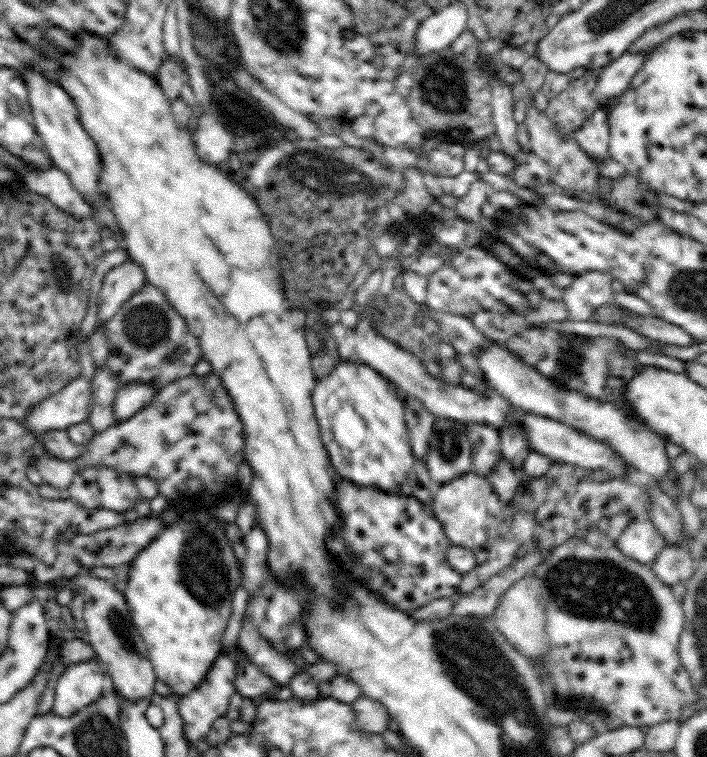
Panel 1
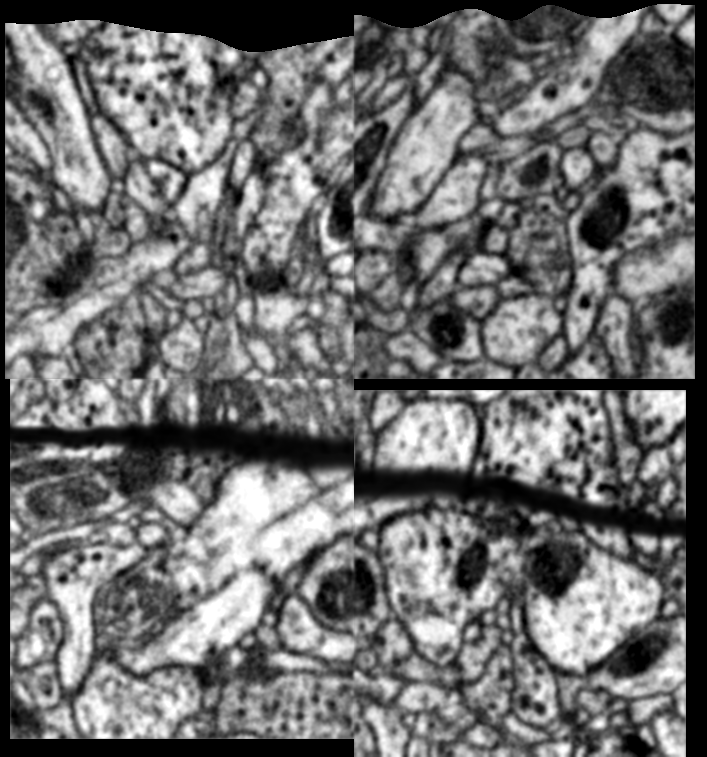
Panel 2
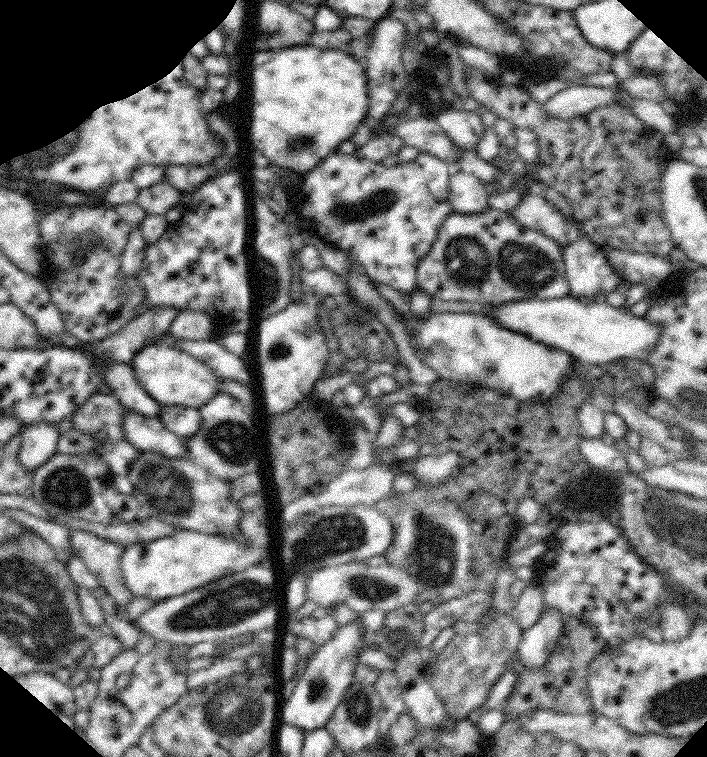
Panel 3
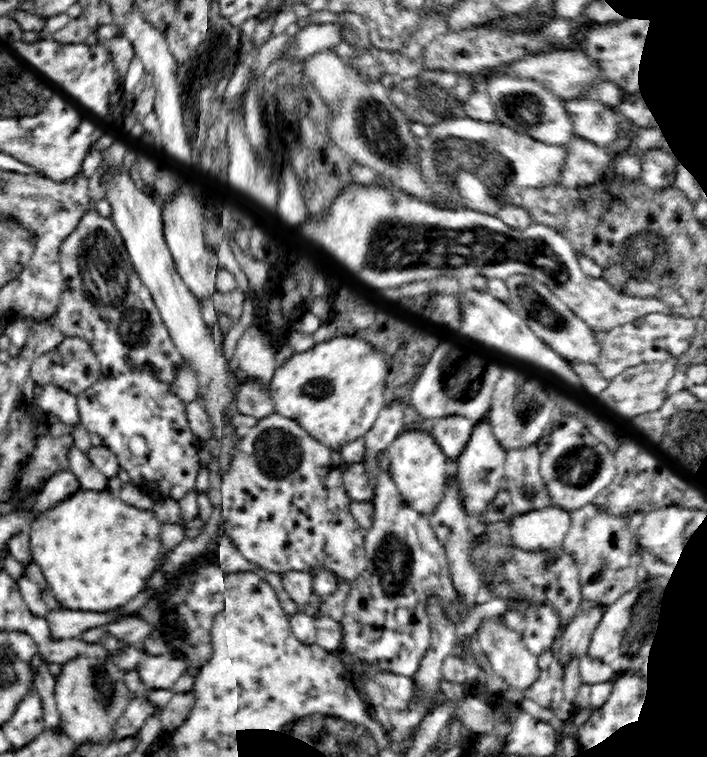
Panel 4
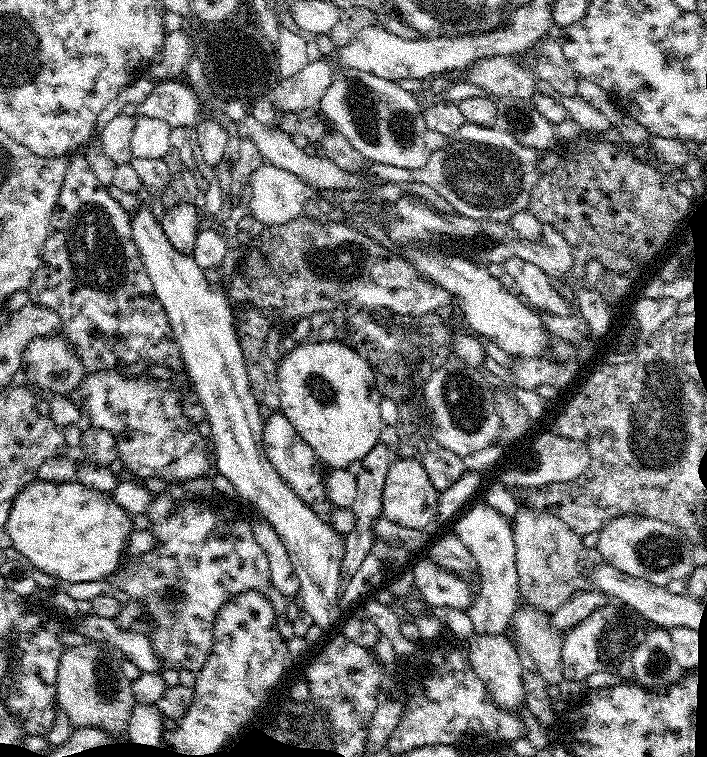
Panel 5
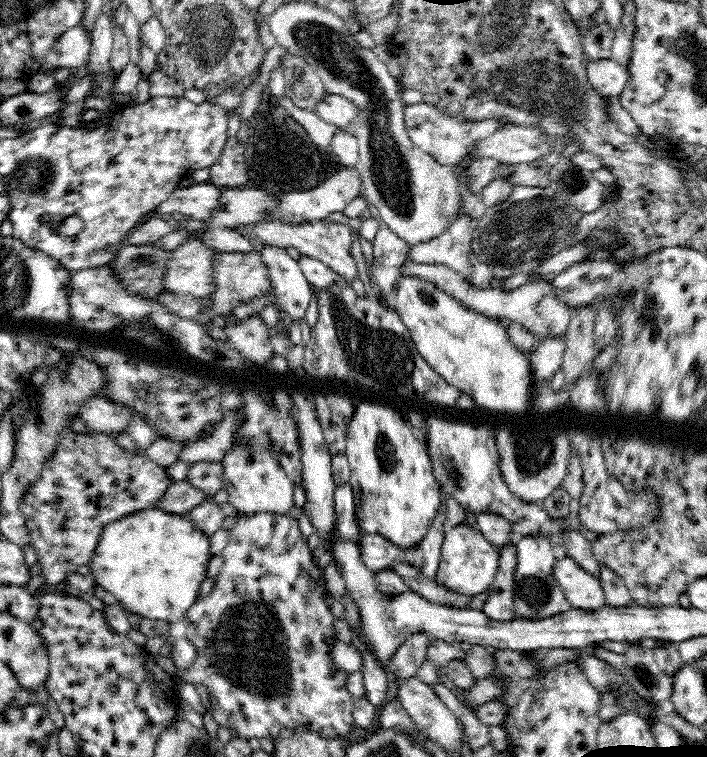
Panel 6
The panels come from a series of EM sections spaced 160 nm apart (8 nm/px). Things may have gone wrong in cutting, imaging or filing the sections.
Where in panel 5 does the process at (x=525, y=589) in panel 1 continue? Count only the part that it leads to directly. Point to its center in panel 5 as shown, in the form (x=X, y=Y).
(x=494, y=659)

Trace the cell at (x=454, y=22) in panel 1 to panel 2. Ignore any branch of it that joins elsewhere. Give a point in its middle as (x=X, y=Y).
(x=59, y=378)

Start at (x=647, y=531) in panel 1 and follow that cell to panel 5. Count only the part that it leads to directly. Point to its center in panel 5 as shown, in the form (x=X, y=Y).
(x=488, y=533)

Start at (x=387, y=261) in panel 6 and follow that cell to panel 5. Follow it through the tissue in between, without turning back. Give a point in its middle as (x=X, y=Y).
(x=485, y=172)

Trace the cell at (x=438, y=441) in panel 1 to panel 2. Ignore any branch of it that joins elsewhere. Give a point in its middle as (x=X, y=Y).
(x=457, y=336)

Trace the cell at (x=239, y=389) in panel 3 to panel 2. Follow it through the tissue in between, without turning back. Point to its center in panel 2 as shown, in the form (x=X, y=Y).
(x=406, y=345)

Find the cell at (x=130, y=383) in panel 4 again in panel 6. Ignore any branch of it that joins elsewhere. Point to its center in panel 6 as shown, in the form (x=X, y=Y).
(x=256, y=481)

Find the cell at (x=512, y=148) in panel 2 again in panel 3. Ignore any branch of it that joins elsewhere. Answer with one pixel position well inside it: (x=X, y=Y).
(x=101, y=557)

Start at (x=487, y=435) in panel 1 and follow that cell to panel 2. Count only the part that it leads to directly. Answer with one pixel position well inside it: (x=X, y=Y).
(x=478, y=301)

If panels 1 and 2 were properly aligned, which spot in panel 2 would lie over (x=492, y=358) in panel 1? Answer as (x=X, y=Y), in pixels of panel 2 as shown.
(x=376, y=295)

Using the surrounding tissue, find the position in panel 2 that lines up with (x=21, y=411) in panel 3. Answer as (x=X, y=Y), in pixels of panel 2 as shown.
(x=620, y=202)

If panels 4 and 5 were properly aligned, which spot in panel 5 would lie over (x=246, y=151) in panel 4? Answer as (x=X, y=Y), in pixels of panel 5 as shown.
(x=281, y=134)

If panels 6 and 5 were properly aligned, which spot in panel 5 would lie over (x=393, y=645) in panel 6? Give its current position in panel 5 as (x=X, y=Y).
(x=328, y=589)

